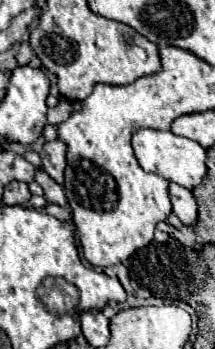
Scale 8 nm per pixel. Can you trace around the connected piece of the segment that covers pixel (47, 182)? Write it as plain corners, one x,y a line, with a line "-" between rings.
38,169
38,173
36,173
36,183
44,189
44,197
46,197
48,203
56,203
60,207
66,207
68,205
62,187
52,177
48,177
42,169

